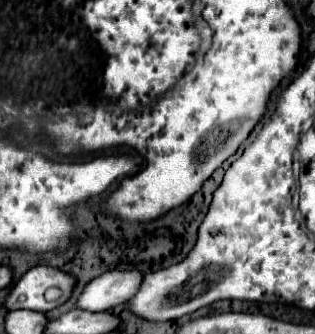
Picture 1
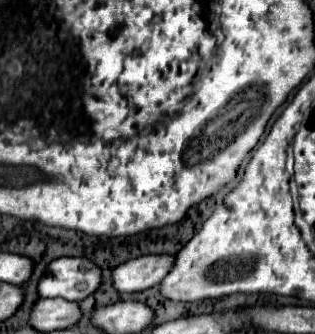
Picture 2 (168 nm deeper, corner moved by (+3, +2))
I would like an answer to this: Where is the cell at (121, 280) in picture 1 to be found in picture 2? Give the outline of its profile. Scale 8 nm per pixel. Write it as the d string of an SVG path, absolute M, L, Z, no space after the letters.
M149 254L135 260L127 260L125 264L113 270L113 284L119 292L141 292L153 288L167 276L167 270L175 266L175 256L167 254Z

